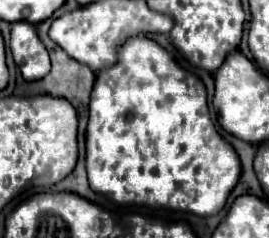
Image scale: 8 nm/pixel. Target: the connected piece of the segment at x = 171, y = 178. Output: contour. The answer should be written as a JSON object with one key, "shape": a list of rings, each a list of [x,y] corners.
{"shape":[[[131,37],[117,49],[115,65],[111,65],[107,69],[101,69],[97,73],[97,79],[95,79],[95,87],[93,87],[91,103],[89,103],[89,125],[87,125],[87,175],[89,175],[89,185],[93,187],[95,193],[103,193],[119,205],[129,205],[129,203],[159,205],[159,207],[189,211],[189,213],[195,213],[199,217],[209,217],[209,215],[217,215],[225,207],[225,201],[227,201],[229,193],[233,191],[233,187],[239,181],[241,163],[239,163],[239,157],[237,157],[235,149],[217,133],[217,129],[215,129],[215,125],[209,117],[207,93],[205,93],[203,81],[195,75],[195,85],[193,85],[193,73],[181,69],[173,61],[173,57],[161,45],[157,45],[153,39]]]}

